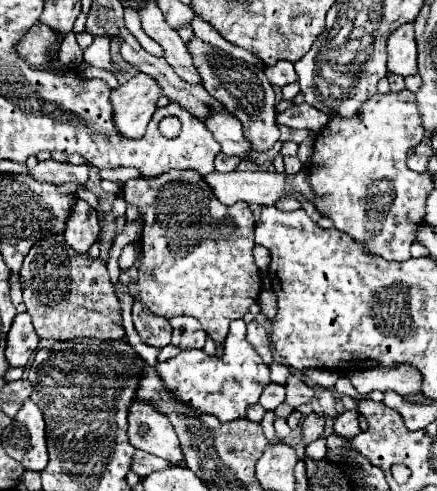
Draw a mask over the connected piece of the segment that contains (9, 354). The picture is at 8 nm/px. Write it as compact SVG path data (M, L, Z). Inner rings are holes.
M22 312L16 314L12 328L8 332L8 342L6 342L6 360L14 368L24 368L38 348L38 334L34 332L34 326L30 322L30 314Z

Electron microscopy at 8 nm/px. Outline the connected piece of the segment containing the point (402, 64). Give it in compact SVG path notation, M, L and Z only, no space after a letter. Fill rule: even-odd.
M414 24L400 26L388 38L388 72L398 76L412 76L418 72L416 68L416 42L414 42Z

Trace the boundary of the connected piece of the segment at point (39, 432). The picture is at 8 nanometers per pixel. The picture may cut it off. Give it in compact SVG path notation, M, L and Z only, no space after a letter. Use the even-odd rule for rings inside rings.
M24 400L24 406L4 430L2 446L6 454L18 460L26 470L42 470L48 464L46 424L40 408L32 400Z

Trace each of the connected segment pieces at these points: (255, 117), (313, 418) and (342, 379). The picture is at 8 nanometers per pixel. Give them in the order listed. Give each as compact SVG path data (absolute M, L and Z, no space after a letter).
M198 36L190 38L188 48L192 54L194 66L198 68L198 74L202 76L202 86L208 90L208 94L214 96L218 102L222 102L226 110L230 110L242 122L242 128L254 152L268 152L280 140L280 130L276 126L274 88L266 80L264 72L254 64L246 64L244 60L230 58L224 50L206 44Z
M310 414L306 416L306 420L302 422L302 434L304 434L304 442L312 442L312 440L318 440L324 432L324 422L326 418L322 414Z
M340 376L335 384L335 389L344 395L348 395L353 399L358 399L360 402L369 399L366 395L361 395L357 390L352 386L350 379L347 376Z

